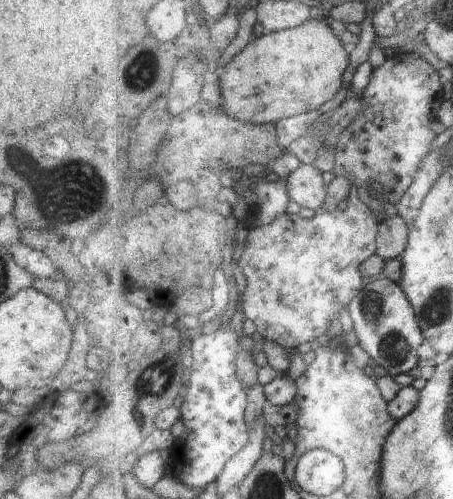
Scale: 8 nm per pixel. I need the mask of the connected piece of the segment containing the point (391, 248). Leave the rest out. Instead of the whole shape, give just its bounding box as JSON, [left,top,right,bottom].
[378,214,411,258]

